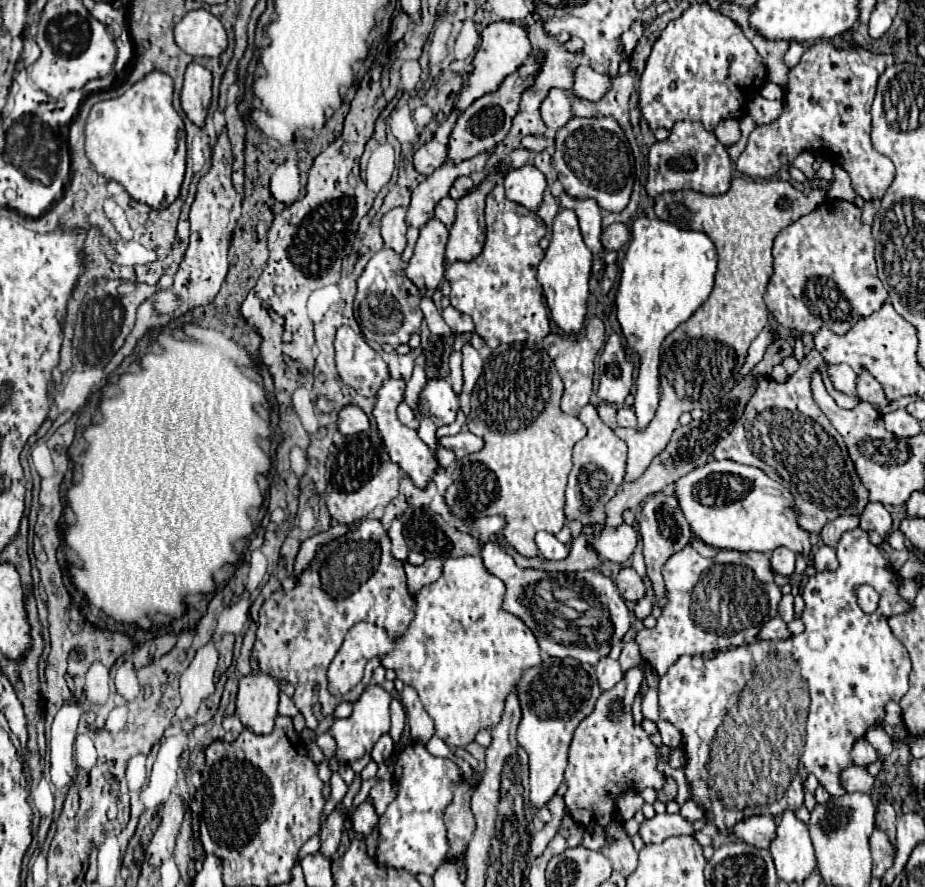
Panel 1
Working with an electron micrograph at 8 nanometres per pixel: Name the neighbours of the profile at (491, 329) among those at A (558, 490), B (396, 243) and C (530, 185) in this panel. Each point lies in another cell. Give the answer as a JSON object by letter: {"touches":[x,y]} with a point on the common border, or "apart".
{"A":{"touches":[516,341]},"B":"apart","C":{"touches":[514,201]}}

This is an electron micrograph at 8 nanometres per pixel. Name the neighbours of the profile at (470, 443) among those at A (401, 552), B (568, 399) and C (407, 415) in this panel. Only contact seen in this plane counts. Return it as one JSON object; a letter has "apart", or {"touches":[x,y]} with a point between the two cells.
{"A":"apart","B":"apart","C":"apart"}

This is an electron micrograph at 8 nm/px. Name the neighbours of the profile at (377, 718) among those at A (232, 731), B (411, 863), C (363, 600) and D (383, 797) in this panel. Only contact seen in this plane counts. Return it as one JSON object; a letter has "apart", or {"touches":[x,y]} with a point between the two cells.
{"A":"apart","B":"apart","C":{"touches":[361,693]},"D":"apart"}

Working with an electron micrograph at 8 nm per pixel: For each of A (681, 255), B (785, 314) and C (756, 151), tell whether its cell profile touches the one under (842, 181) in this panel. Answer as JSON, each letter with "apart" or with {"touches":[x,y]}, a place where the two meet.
{"A":"apart","B":{"touches":[840,199]},"C":{"touches":[848,175]}}

